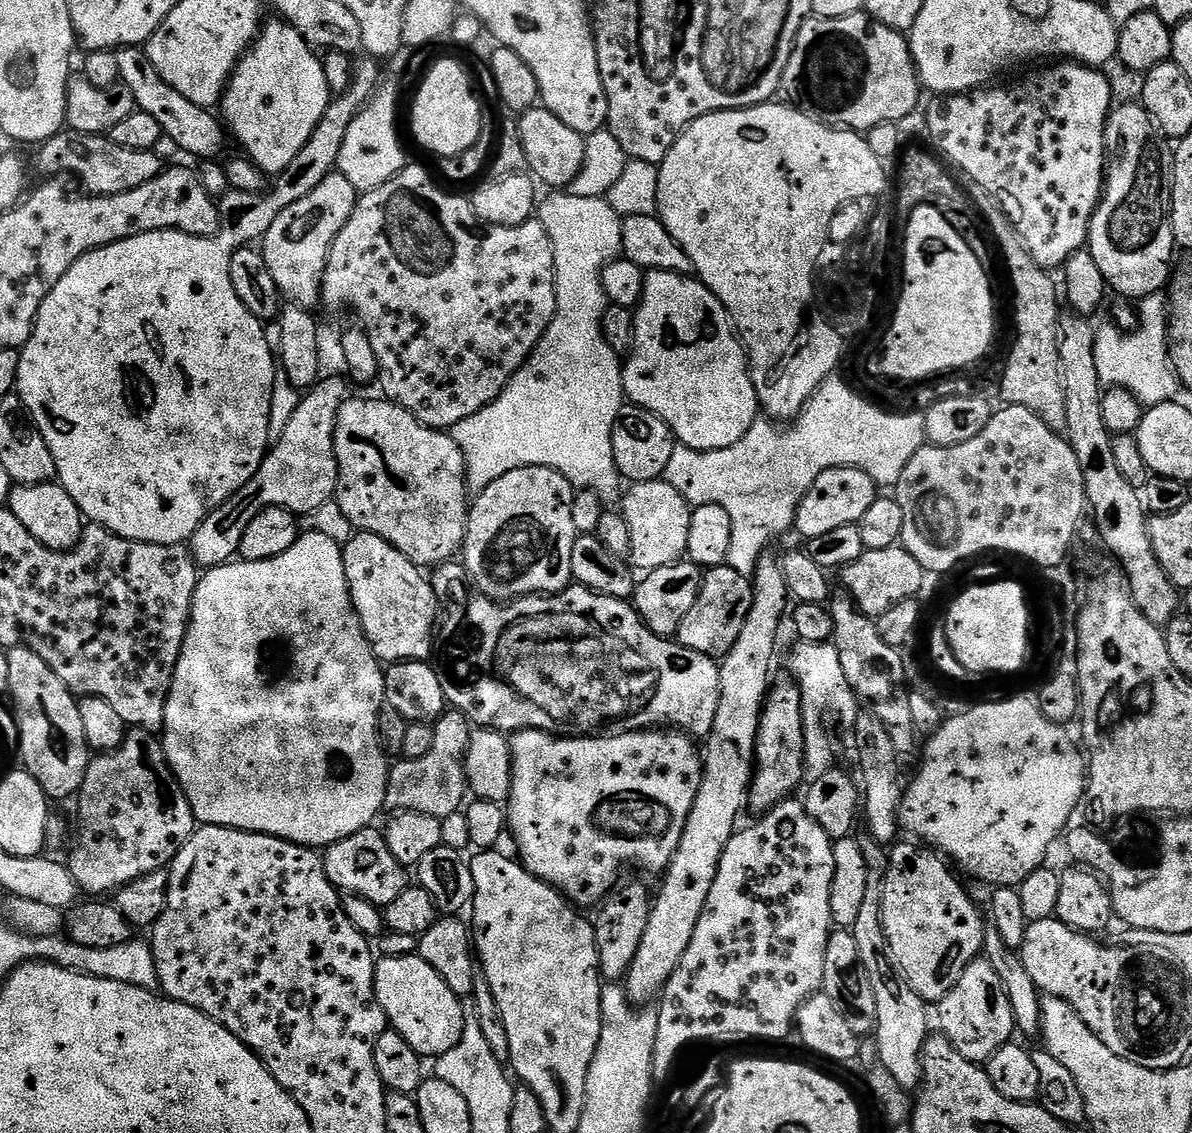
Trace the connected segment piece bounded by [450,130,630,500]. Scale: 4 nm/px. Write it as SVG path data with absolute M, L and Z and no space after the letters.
M607 130L593 132L586 139L586 160L582 162L582 170L578 170L578 178L574 178L574 182L570 185L570 191L558 190L552 193L545 201L539 203L536 211L536 218L540 221L540 225L546 230L546 234L550 237L550 246L553 247L554 253L554 274L556 275L556 313L550 322L550 326L546 330L546 334L538 342L538 346L528 356L527 362L524 363L516 373L512 375L512 379L508 381L508 385L502 390L502 394L494 402L490 402L482 410L478 410L478 414L474 414L470 418L466 418L462 422L458 422L450 429L450 435L454 438L454 442L458 442L458 446L464 455L464 465L466 466L466 474L468 475L469 493L479 494L482 490L486 490L486 486L490 486L490 482L498 482L498 478L502 478L502 474L506 474L510 470L518 470L519 468L549 468L558 474L562 474L572 483L573 489L580 488L596 488L596 492L604 500L612 500L621 495L622 477L620 471L616 469L614 462L614 446L612 445L612 431L614 430L614 422L618 418L620 409L625 407L626 397L624 394L624 374L622 371L622 360L617 352L610 350L610 346L604 337L602 330L602 322L604 321L604 312L608 309L610 303L604 294L604 268L619 259L622 254L622 230L623 218L615 212L614 208L607 202L608 191L622 172L626 168L630 158L622 150L622 146L618 146L618 138L614 138L614 134Z

